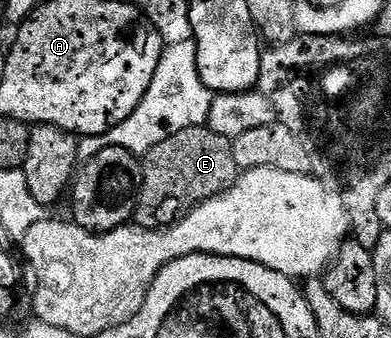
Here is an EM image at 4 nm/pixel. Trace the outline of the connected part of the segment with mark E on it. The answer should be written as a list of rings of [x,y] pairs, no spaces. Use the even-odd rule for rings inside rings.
[[[207,125],[188,127],[170,136],[145,155],[142,165],[144,178],[136,218],[144,228],[159,223],[156,222],[159,218],[179,215],[185,208],[225,194],[242,173],[234,160],[232,139],[218,136],[218,132],[208,129]]]

